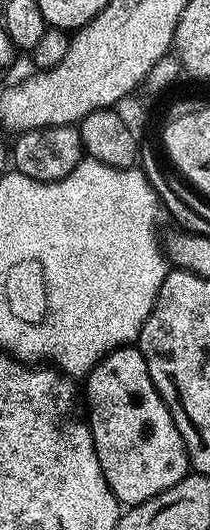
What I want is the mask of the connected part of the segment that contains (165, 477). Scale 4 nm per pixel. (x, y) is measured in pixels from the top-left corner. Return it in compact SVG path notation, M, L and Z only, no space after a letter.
M127 345L110 351L87 375L84 401L88 403L86 417L93 435L93 445L101 471L119 504L131 507L150 500L164 489L178 484L190 471L190 457L183 435L176 428L166 402L160 397L155 383L148 373L147 362L137 346Z

